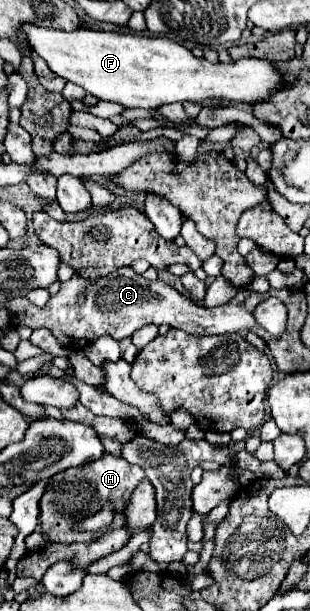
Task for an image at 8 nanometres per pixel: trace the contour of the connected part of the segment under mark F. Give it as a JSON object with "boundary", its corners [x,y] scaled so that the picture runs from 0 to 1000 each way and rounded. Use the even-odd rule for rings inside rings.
{"boundary":[[[100,38],[68,44],[100,83],[139,93],[158,113],[268,142],[281,152],[326,165],[390,169],[397,175],[500,178],[539,169],[655,165],[655,162],[739,162],[790,165],[803,172],[868,162],[913,146],[900,116],[874,100],[848,97],[771,97],[745,106],[681,106],[668,97],[635,97],[590,74],[539,61],[468,61],[423,54],[352,54],[300,47],[248,47],[229,54],[190,47],[145,47]]]}

